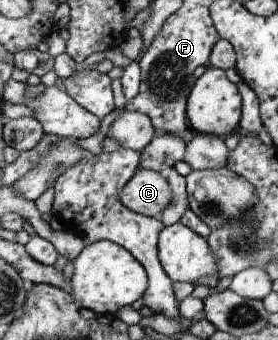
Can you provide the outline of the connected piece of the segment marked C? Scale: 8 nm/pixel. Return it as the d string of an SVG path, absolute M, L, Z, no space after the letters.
M140 168L118 194L118 201L127 210L150 217L159 217L172 200L165 174L144 168Z

